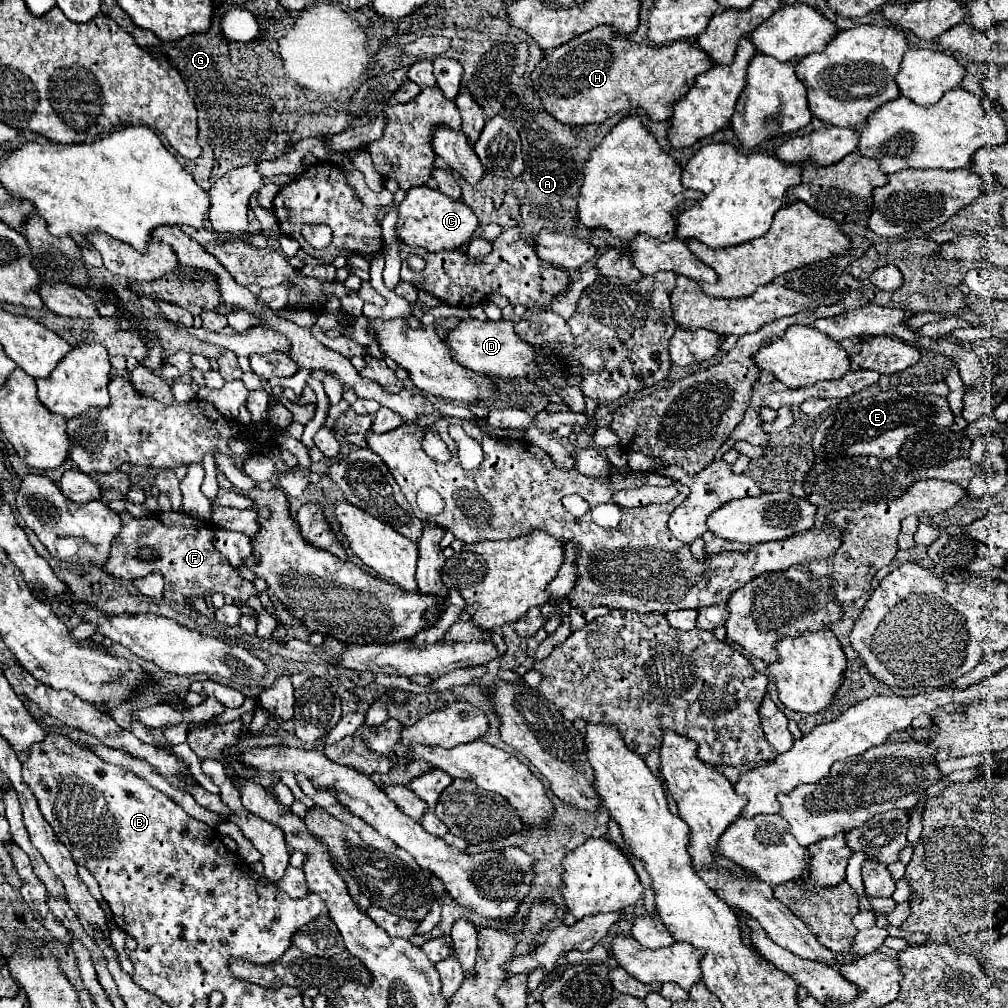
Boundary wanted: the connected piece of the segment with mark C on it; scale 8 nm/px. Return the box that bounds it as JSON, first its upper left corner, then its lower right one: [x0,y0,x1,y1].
[397,185,479,253]

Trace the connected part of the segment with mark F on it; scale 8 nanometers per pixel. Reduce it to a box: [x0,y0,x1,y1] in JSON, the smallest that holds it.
[105,511,257,605]

